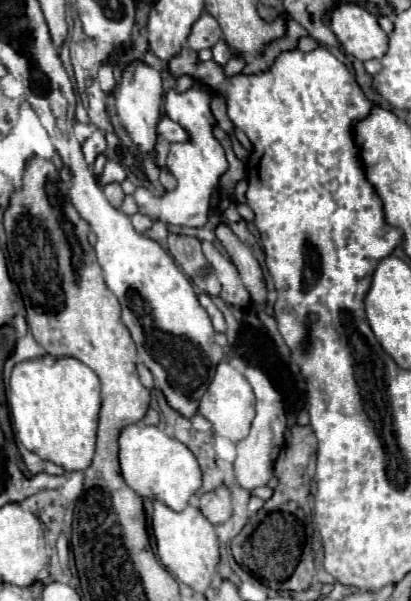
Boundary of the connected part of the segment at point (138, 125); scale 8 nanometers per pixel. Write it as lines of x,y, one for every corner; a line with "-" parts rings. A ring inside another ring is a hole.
132,62
118,86
118,96
116,96
116,112
120,124
126,128
128,136
132,142
140,148
142,154
154,152
156,146
156,124
160,120
160,106
162,106
162,78
160,74
142,64
142,62
-
118,100
120,100
120,110
118,110

